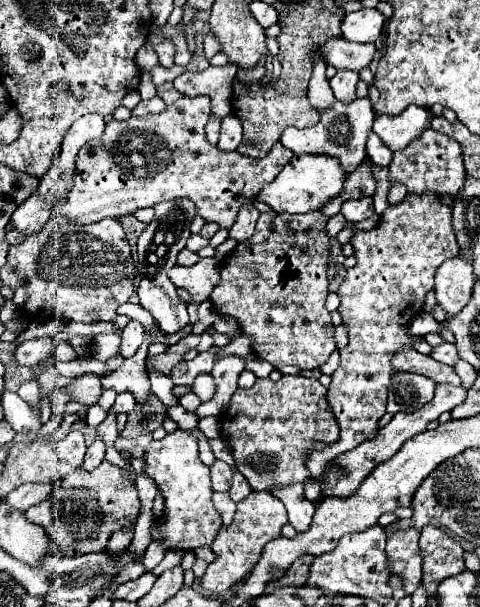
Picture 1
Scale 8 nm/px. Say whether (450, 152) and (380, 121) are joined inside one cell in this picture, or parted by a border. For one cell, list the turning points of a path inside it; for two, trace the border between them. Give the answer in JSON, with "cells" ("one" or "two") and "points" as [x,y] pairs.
{"cells":"two","points":[[394,153],[399,150],[404,150],[415,138],[421,136],[421,134],[423,134],[423,132],[428,127]]}

